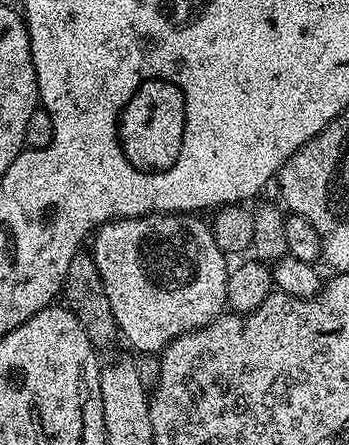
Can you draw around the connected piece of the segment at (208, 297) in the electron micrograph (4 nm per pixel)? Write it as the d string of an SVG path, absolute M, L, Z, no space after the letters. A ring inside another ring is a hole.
M156 212L154 214L141 214L138 218L117 218L106 222L100 226L95 238L95 250L93 257L97 268L101 272L101 280L105 284L105 296L109 296L109 308L113 308L115 324L121 338L124 338L135 350L140 350L143 354L158 355L163 349L183 334L188 334L190 330L199 330L202 326L207 326L214 318L218 318L224 313L227 306L227 276L229 273L228 255L217 246L214 239L212 227L202 222L202 217L191 212Z

